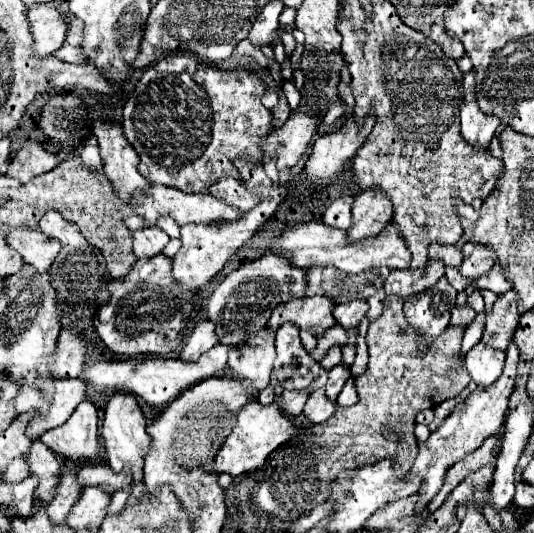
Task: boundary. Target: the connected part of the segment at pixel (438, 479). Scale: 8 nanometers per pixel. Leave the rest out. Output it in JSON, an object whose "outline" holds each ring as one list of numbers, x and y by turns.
{"outline":[[510,343,508,351,506,351,506,365,504,365,504,371,500,375,500,379,488,387,488,391,480,391,476,389,474,393,468,395,468,399,458,405,452,415,428,437,428,441,420,443,418,445,418,457,410,469,410,477,414,475,420,475,422,483,420,483,420,489,416,495,420,495,418,503,416,503,416,511,414,515,422,515,426,505,430,503,430,499,440,491,442,483,444,483,444,477,446,477,446,471,458,463,460,459,464,459,466,455,470,455,472,451,476,451,484,439,492,437,498,433,498,429,502,427,504,423,504,415,506,415,506,407,508,407,508,397,514,389,514,377,516,377,516,365,518,365,518,347,514,343]]}

